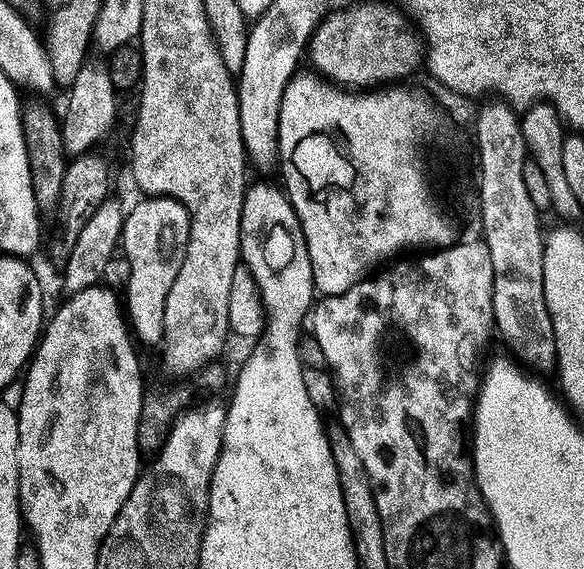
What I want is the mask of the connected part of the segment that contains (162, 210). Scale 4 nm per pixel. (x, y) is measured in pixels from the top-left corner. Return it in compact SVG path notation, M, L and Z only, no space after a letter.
M145 197L142 203L128 208L125 224L121 230L120 250L125 251L125 259L129 262L129 284L123 291L123 307L127 312L127 322L135 336L136 342L160 344L165 338L163 329L163 313L167 305L167 293L171 285L175 285L175 277L179 277L179 265L185 256L189 240L189 214L179 201L164 197Z

